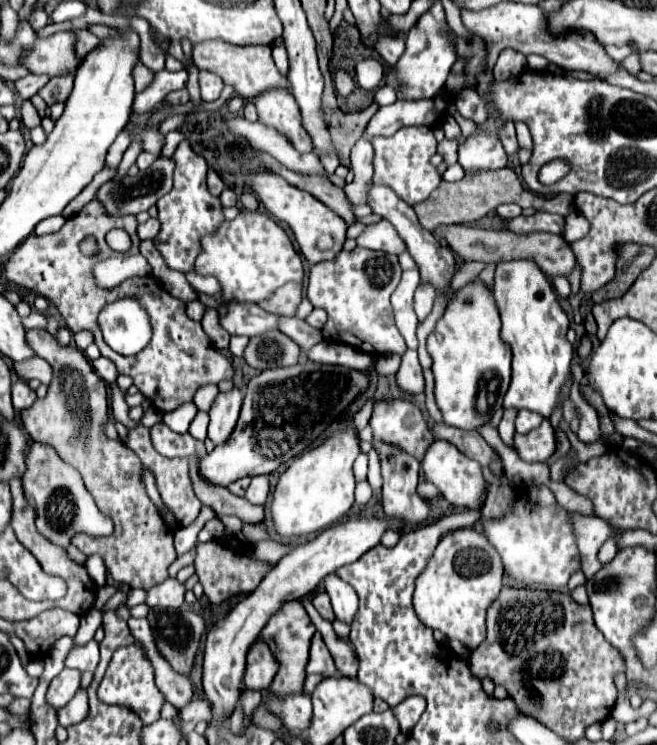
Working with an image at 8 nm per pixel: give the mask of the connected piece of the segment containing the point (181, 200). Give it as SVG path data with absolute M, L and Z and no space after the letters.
M187 141L179 143L171 159L175 161L173 189L157 201L157 209L159 209L157 219L161 223L161 229L159 229L159 235L153 239L153 243L169 269L187 273L187 271L195 271L195 259L203 253L201 237L217 233L217 229L225 221L225 215L223 215L223 205L219 197L213 197L207 191L205 159L193 153Z

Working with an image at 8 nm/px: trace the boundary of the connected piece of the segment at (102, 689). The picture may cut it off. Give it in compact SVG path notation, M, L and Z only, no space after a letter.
M123 647L123 649L115 651L115 655L107 667L107 673L99 685L97 695L101 701L105 701L109 705L127 705L127 707L135 709L135 713L141 715L145 725L151 725L161 717L161 707L165 703L163 693L157 689L157 685L153 681L151 663L143 657L141 649L137 649L137 647Z

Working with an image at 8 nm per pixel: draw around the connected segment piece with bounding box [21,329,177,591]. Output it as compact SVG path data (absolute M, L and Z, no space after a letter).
M45 329L27 331L27 344L39 357L53 367L53 383L43 401L35 401L33 407L21 413L23 427L31 439L51 445L59 457L75 467L97 507L109 515L115 523L111 537L75 537L73 545L89 555L99 555L113 581L129 585L131 589L151 589L151 585L169 577L169 565L177 559L173 547L173 531L163 523L155 505L145 493L141 483L141 461L123 443L109 441L101 433L103 421L107 421L107 389L105 381L89 367L83 351L77 347L59 347Z

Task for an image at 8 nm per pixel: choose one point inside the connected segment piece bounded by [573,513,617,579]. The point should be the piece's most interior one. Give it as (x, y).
(591, 532)

